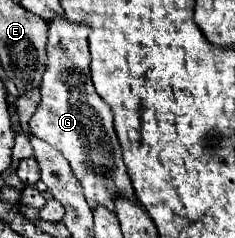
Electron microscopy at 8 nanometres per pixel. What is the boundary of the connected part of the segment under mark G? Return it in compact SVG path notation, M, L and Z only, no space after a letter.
M56 16L48 22L48 62L40 88L42 100L30 118L30 132L64 154L76 178L84 186L84 196L90 208L106 206L114 212L114 198L118 194L124 194L130 200L136 200L136 196L122 162L122 150L112 126L112 110L96 94L90 80L90 30L92 28L86 22L72 22L66 16Z

